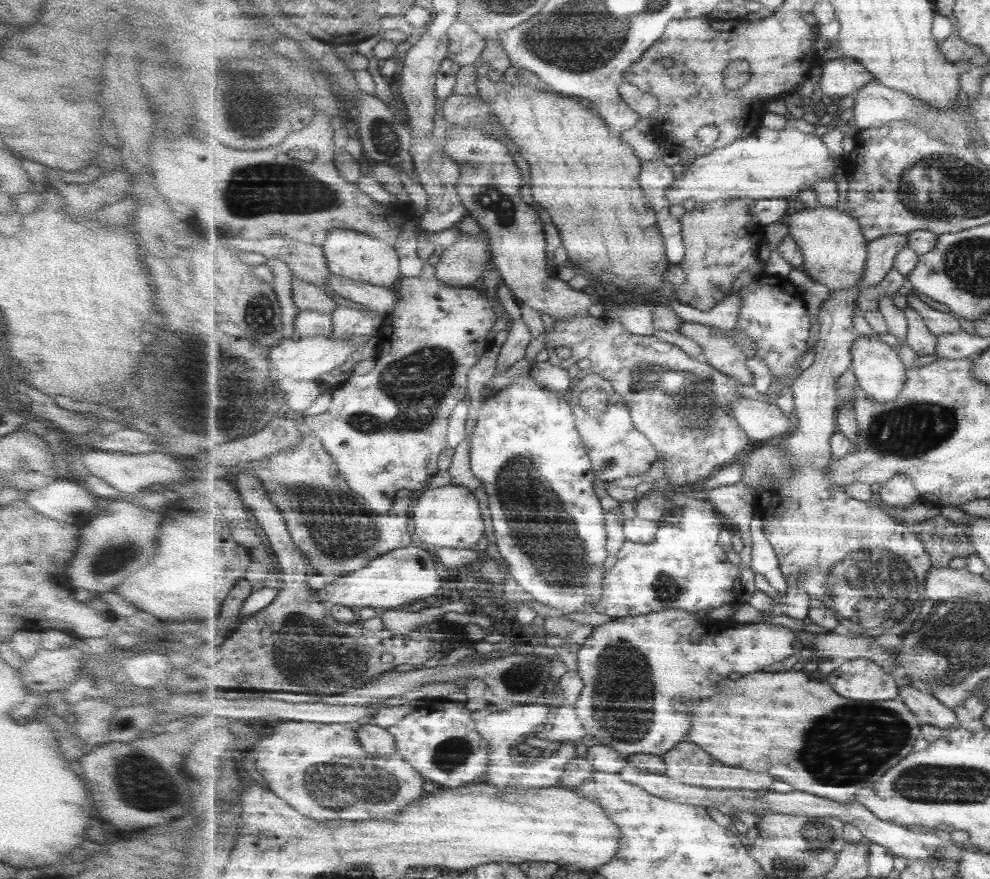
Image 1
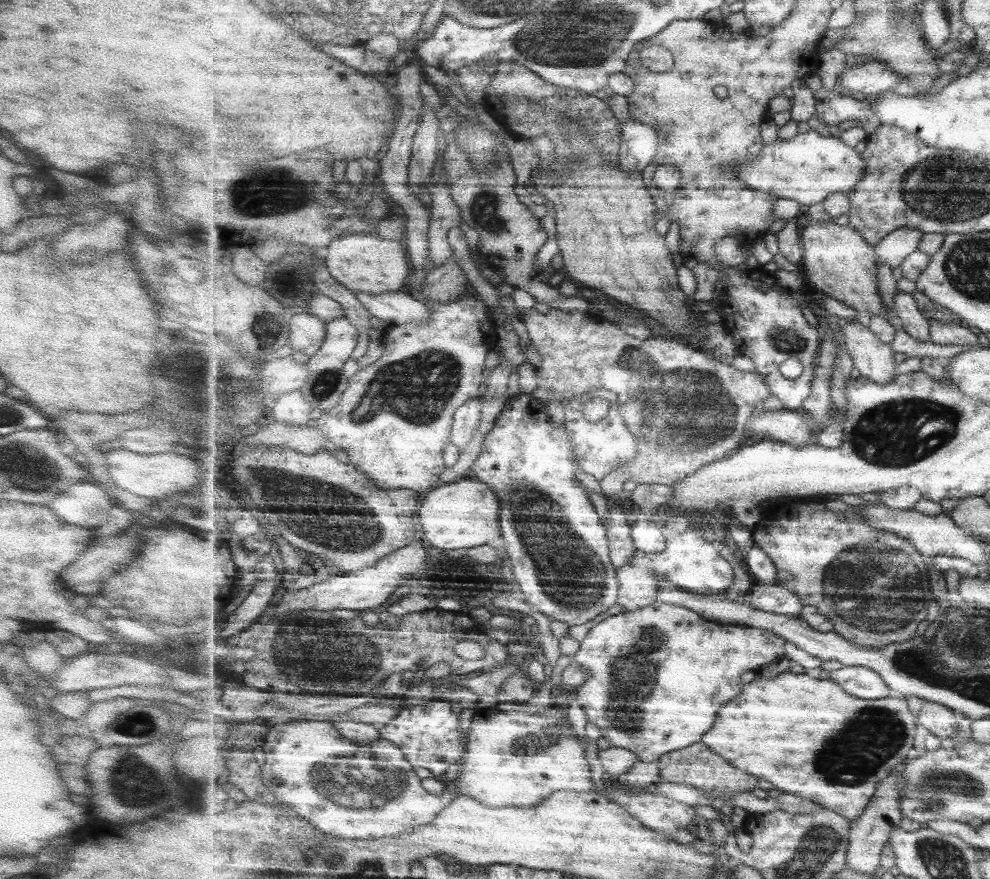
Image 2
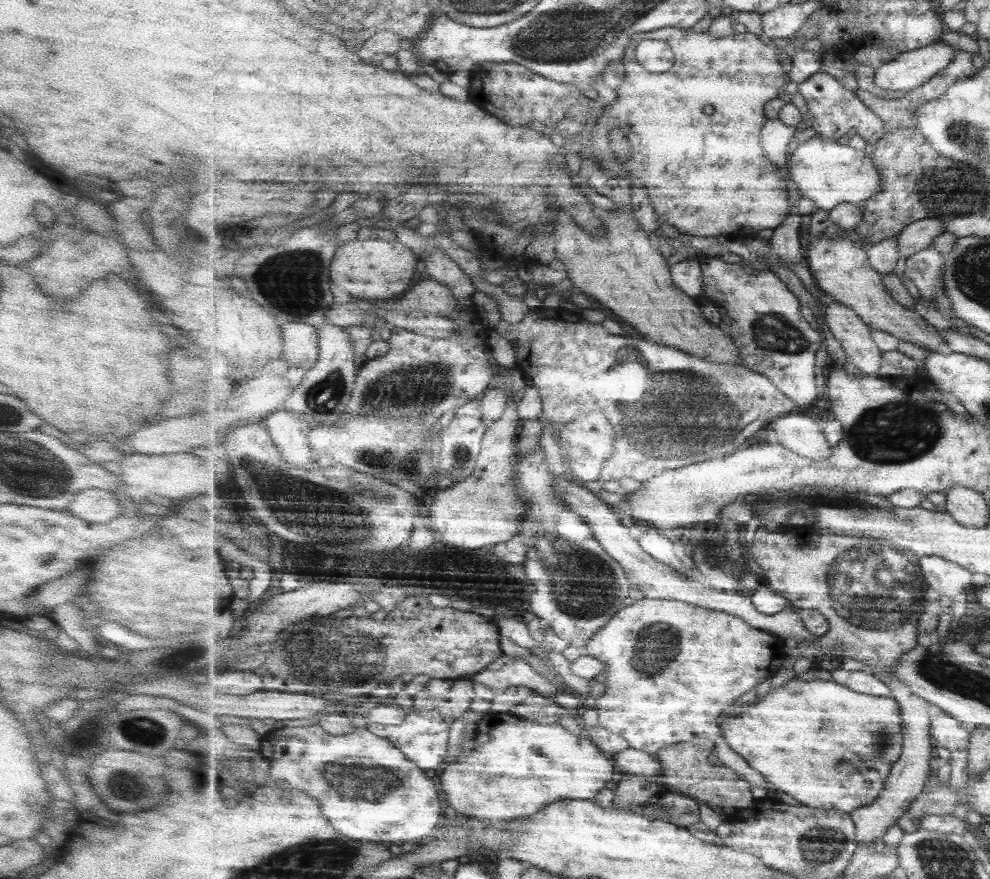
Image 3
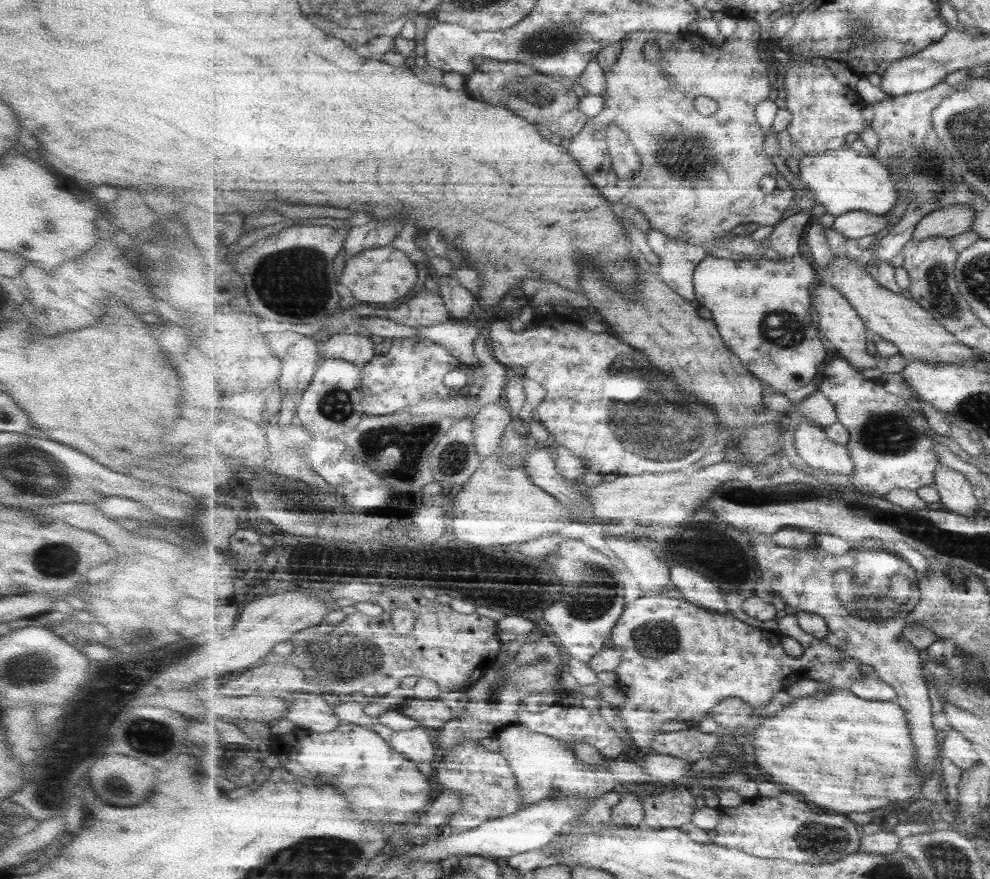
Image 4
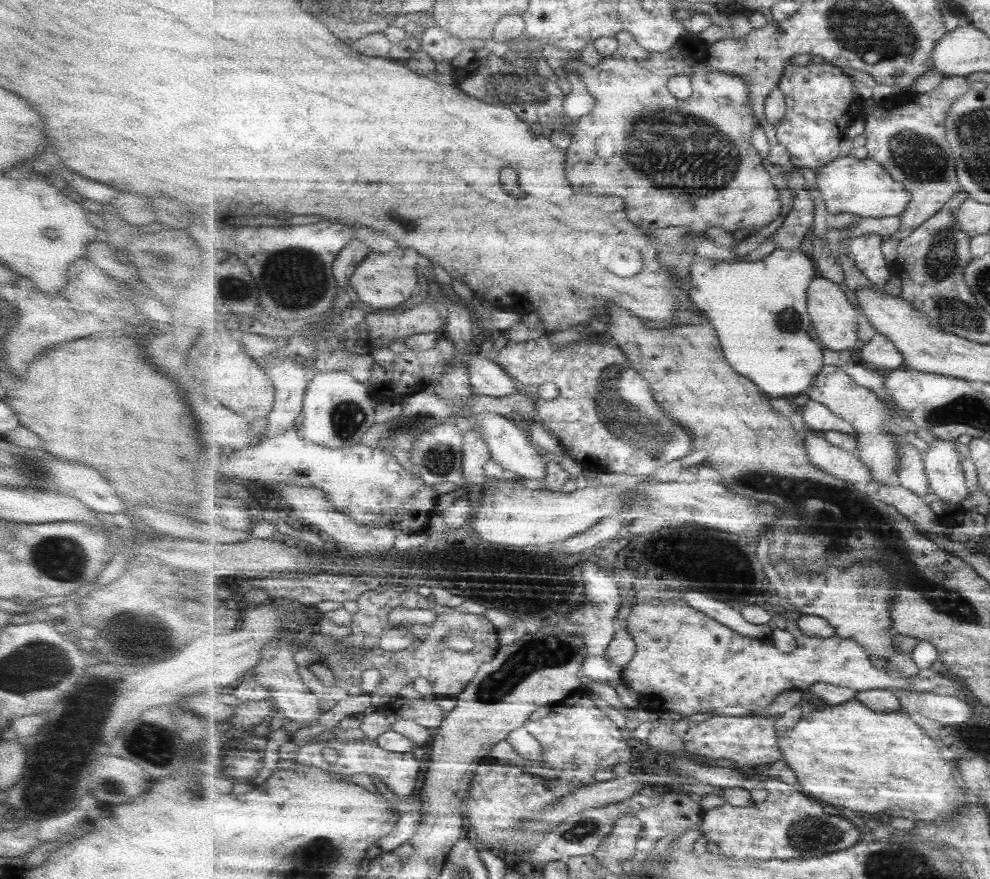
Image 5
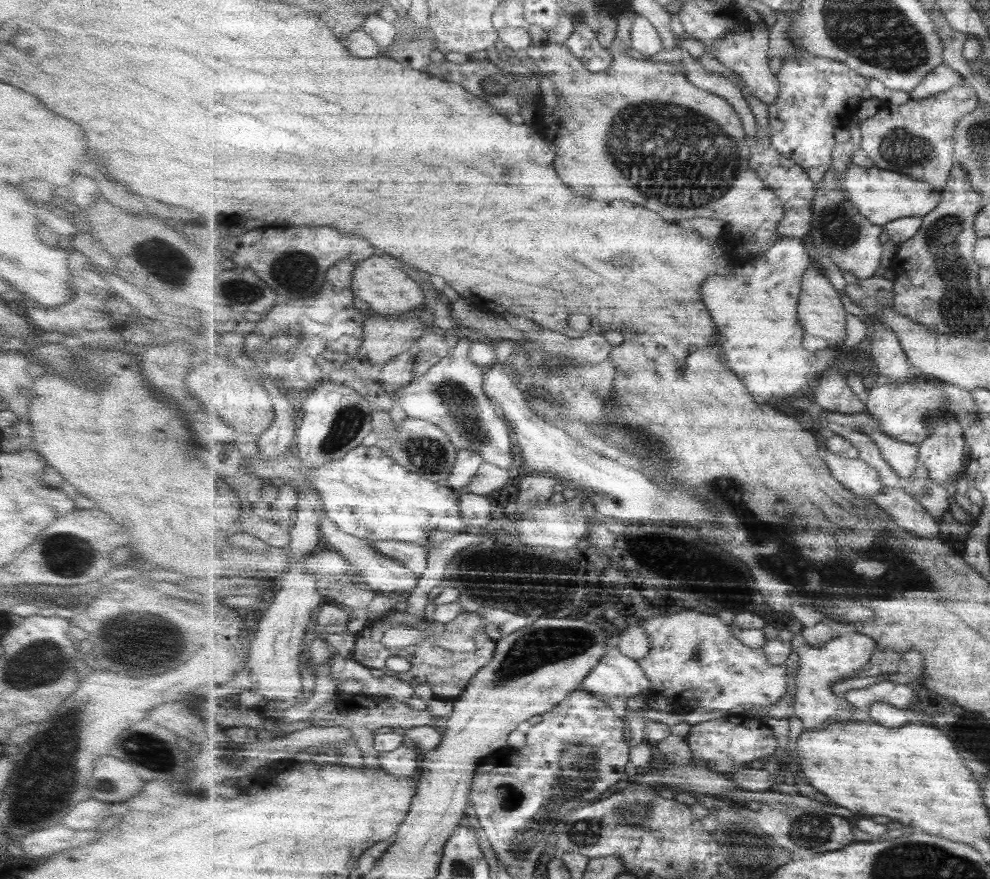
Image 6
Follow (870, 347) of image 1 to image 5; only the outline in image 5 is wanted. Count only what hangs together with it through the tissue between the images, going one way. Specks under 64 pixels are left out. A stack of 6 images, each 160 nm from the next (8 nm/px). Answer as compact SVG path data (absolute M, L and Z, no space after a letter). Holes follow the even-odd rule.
M817 276L808 290L808 313L813 319L814 332L821 341L821 346L829 350L851 350L859 347L857 328L859 328L859 310L849 302L842 286L828 278Z

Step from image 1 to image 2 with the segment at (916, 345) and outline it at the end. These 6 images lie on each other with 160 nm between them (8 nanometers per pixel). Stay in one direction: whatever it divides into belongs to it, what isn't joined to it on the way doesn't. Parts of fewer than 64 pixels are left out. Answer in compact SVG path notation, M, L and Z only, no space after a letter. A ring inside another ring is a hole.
M897 292L896 311L901 320L901 328L918 341L930 340L929 319L925 318L911 294Z

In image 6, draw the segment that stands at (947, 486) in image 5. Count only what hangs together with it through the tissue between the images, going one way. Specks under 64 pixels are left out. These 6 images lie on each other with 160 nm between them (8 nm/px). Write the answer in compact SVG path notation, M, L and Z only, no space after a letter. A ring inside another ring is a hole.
M949 419L948 422L943 422L932 435L929 435L919 444L918 460L927 466L930 477L936 483L948 486L949 481L960 474L961 463L965 459L967 448L968 443L966 435L962 431L962 426L955 419Z

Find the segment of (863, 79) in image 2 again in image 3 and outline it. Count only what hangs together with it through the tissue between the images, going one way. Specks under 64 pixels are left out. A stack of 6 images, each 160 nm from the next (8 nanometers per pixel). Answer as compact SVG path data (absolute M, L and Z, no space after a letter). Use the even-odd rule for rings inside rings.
M937 42L911 52L900 53L875 70L874 84L883 90L908 93L927 84L948 68L958 51L954 46Z

